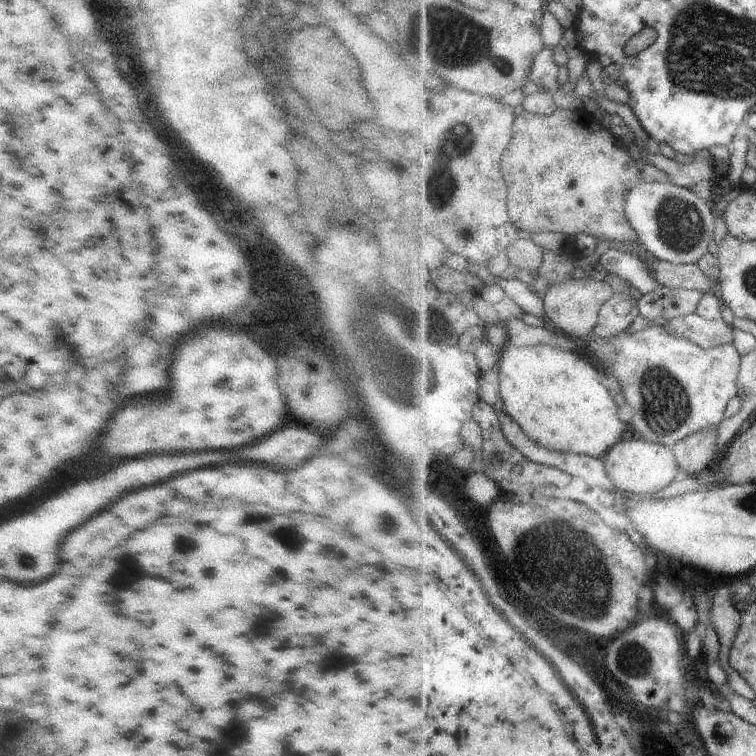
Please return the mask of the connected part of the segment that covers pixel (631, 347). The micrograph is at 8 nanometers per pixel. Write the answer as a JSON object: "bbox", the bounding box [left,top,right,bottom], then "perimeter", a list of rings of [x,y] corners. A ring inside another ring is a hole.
{"bbox":[584,322,743,444],"perimeter":[[[650,322],[645,328],[635,333],[624,331],[619,335],[602,338],[590,336],[584,342],[588,354],[592,356],[593,362],[598,364],[598,368],[608,368],[610,372],[614,372],[622,380],[626,396],[628,396],[630,404],[634,404],[634,408],[636,408],[634,426],[650,442],[658,440],[658,442],[666,444],[670,440],[676,444],[676,442],[680,442],[696,432],[714,430],[724,420],[724,412],[726,412],[730,400],[736,396],[736,382],[739,382],[743,362],[742,354],[738,352],[734,342],[717,348],[704,348],[696,342],[691,342],[688,338],[680,338],[676,334],[670,334],[664,323],[657,322]],[[678,384],[682,386],[680,412],[678,412]]]}

